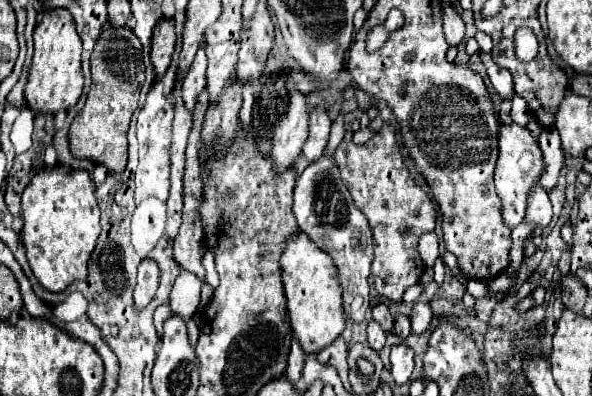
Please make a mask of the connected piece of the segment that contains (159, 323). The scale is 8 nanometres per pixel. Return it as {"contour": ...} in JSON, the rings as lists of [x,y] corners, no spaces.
{"contour":[[[168,304],[158,306],[158,308],[154,310],[154,324],[156,324],[156,330],[158,330],[158,332],[162,332],[162,326],[164,326],[164,322],[166,322],[170,316],[172,316],[172,310],[170,310]]]}

